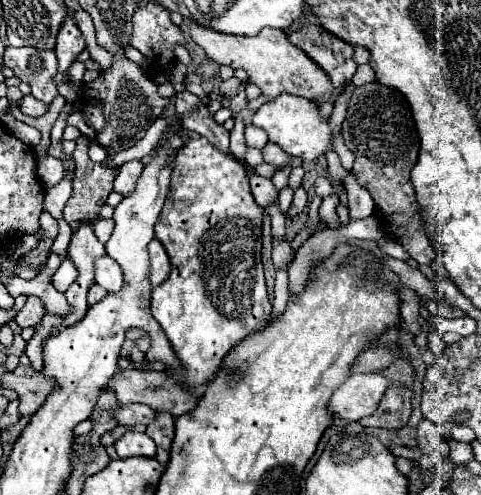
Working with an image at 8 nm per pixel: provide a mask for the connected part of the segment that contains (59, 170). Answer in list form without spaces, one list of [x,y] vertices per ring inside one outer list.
[[[47,155],[38,163],[36,175],[46,187],[52,187],[64,177],[64,167],[59,159]]]

